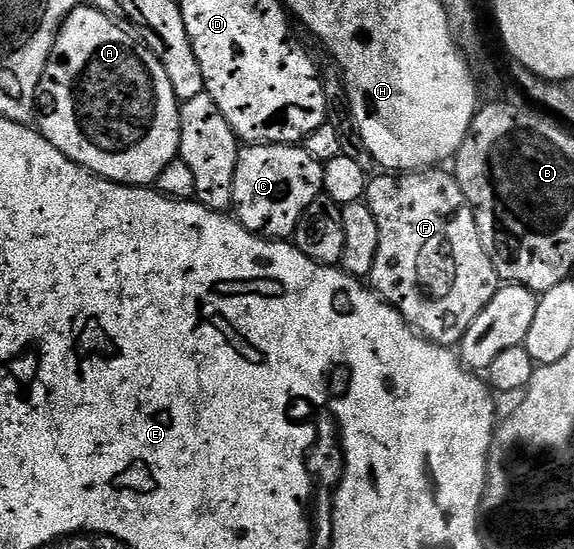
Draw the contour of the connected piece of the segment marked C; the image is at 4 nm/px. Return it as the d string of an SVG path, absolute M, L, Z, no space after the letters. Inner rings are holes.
M248 144L241 149L238 156L238 164L234 172L234 192L232 193L232 204L234 207L235 217L250 231L251 234L258 234L273 240L288 240L295 235L298 220L302 220L302 212L306 212L306 208L310 208L310 204L316 198L321 197L324 188L324 168L318 161L314 160L314 156L310 156L310 152L304 150L303 145L295 146L265 146L263 144Z

